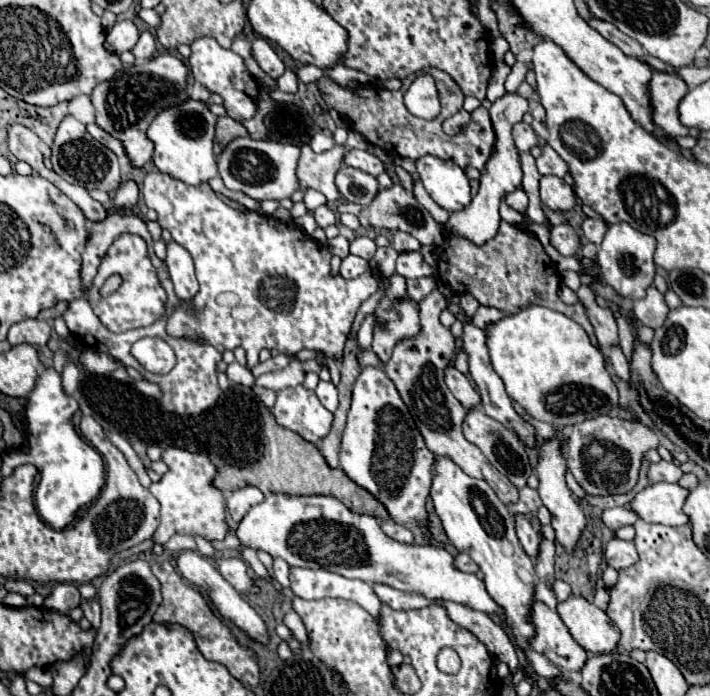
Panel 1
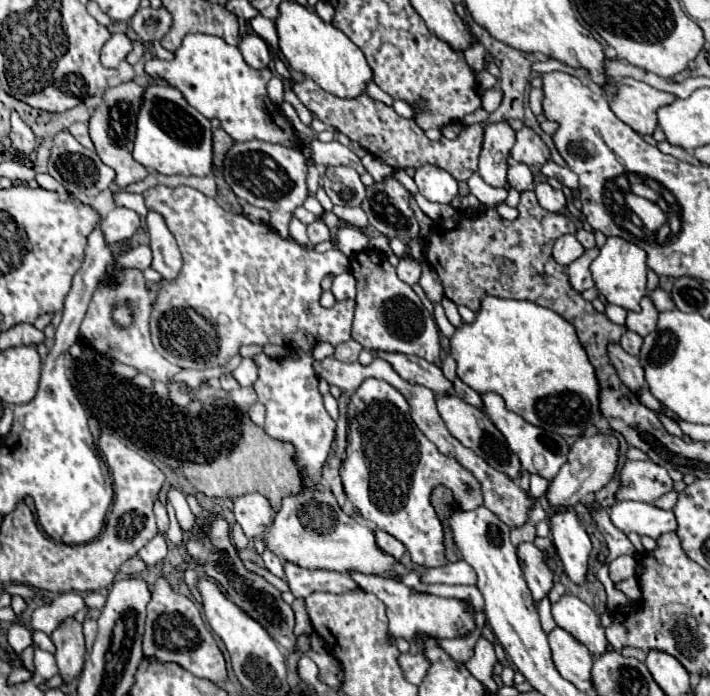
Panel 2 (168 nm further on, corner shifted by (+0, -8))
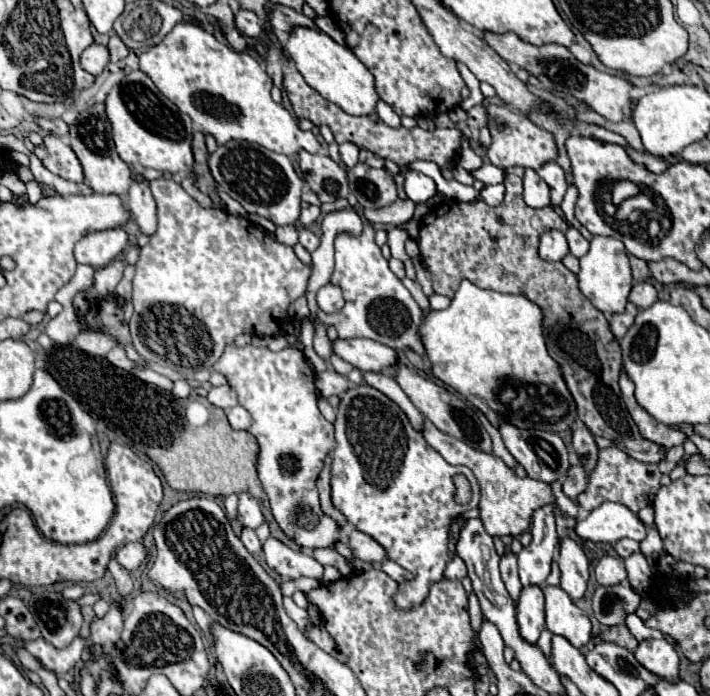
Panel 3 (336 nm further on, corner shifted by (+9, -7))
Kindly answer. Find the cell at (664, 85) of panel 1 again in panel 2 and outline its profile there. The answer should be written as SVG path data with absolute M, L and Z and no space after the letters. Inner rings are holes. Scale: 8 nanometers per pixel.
M633 78L609 82L605 86L605 96L615 116L629 124L641 136L651 136L659 126L659 122L655 120L655 112L677 100L677 96L661 92Z

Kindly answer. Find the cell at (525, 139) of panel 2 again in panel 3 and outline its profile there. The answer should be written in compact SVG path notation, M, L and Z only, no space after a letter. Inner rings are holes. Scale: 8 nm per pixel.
M486 105L486 113L488 113L486 127L492 137L492 143L486 149L486 157L492 165L496 165L500 169L508 169L514 165L538 169L538 167L542 167L542 163L554 161L558 157L554 135L550 131L534 125L526 115L516 113L504 105Z

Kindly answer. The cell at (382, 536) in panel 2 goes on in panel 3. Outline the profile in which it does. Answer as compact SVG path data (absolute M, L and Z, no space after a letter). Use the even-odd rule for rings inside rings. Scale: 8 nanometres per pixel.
M352 529L348 531L348 545L352 549L352 555L360 561L368 561L368 563L380 563L386 559L386 551L380 543L376 543L370 535Z

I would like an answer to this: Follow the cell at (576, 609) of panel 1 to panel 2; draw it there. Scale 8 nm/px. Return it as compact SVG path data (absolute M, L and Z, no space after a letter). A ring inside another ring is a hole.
M565 594L557 604L553 604L553 618L559 628L567 630L577 642L587 646L593 656L601 656L607 650L605 628L599 616L577 596Z

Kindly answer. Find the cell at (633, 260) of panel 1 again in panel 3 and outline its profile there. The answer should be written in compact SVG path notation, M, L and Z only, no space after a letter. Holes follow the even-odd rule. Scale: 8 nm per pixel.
M592 237L590 251L580 259L580 273L578 289L580 293L590 299L590 303L602 313L622 313L628 303L628 293L632 289L632 271L628 263L628 253L622 241L614 237Z

